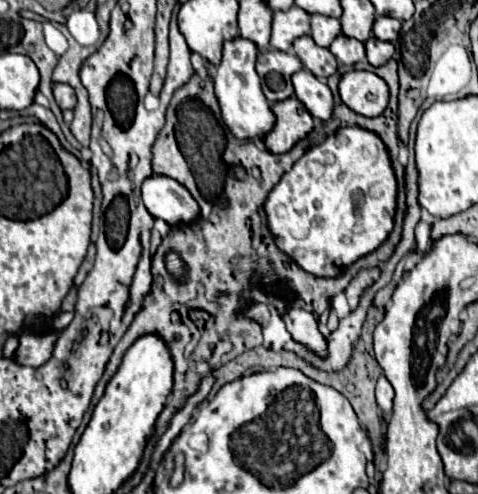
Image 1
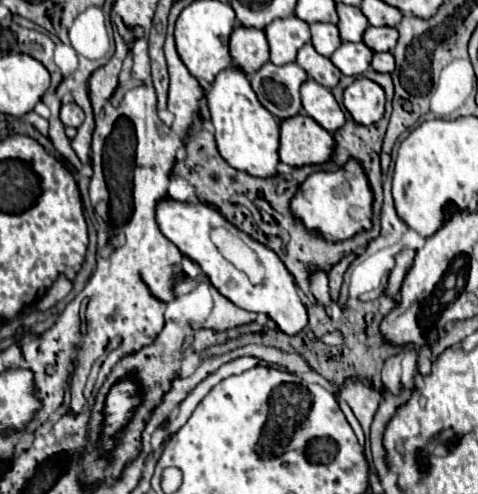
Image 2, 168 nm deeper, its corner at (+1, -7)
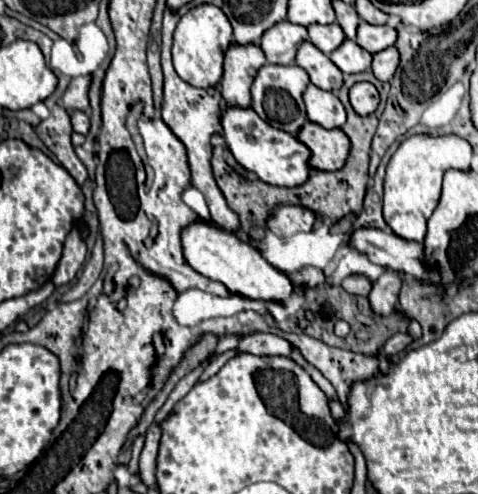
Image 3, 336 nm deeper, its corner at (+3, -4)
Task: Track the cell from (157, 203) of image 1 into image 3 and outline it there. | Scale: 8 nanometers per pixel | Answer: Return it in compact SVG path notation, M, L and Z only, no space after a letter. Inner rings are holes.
M193 222L181 230L181 244L187 264L199 274L225 284L231 294L265 302L287 302L293 294L291 280L277 268L271 268L251 240L241 238L233 230L225 230L213 222Z

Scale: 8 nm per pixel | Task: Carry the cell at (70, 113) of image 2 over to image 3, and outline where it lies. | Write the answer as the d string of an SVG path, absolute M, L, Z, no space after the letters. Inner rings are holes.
M71 110L69 116L71 116L71 124L73 124L75 132L79 132L79 134L87 134L89 132L89 116L87 116L87 112Z

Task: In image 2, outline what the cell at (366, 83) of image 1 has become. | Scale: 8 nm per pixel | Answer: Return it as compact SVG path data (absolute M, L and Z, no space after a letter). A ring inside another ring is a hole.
M359 77L345 89L345 107L361 125L373 125L383 117L385 93L377 83Z

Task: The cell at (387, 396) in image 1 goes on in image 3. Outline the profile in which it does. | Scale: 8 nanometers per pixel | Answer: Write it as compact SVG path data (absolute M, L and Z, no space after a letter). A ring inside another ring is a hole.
M395 334L395 336L391 336L387 342L385 342L385 354L387 356L395 356L395 354L399 354L399 352L403 352L409 344L411 344L413 340L411 340L411 336L409 334Z

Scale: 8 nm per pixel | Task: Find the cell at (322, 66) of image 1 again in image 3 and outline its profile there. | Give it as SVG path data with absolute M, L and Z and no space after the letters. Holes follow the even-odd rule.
M305 40L297 52L297 64L309 74L311 82L323 90L337 92L343 84L341 70L325 56L319 48L315 48L309 40Z

